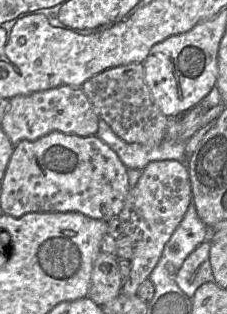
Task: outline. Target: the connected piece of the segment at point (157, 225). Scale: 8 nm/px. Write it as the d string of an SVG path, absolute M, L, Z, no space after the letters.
M175 160L154 161L141 170L141 176L136 185L130 188L124 206L118 215L123 236L130 238L133 255L130 259L130 274L124 279L122 293L127 296L137 295L138 288L147 279L158 263L165 244L183 219L192 200L191 184L185 163Z

